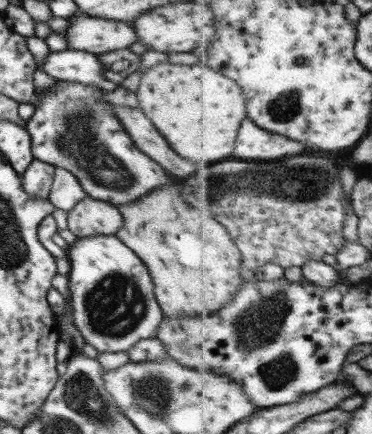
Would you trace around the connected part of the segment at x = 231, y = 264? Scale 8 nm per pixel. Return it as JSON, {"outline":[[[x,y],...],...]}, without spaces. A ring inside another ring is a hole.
{"outline":[[[173,187],[149,193],[135,203],[119,205],[119,211],[123,213],[125,221],[123,227],[116,232],[117,237],[147,265],[155,283],[155,299],[167,317],[211,315],[215,311],[221,311],[237,297],[245,283],[243,253],[227,227],[217,223],[211,213],[195,213],[195,209],[191,209],[173,191]],[[189,231],[193,237],[189,237]],[[167,235],[173,237],[169,241],[185,243],[155,243],[167,241]]]}

